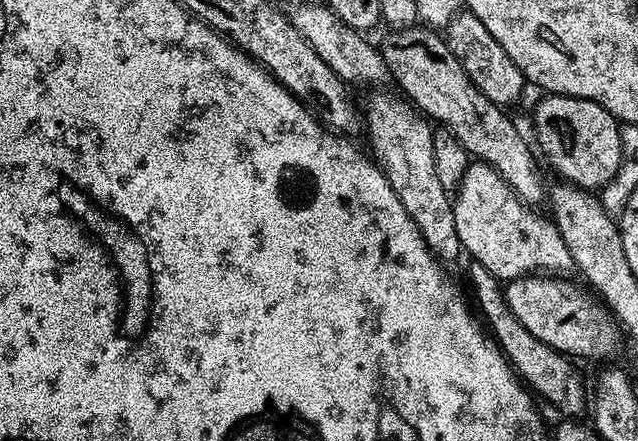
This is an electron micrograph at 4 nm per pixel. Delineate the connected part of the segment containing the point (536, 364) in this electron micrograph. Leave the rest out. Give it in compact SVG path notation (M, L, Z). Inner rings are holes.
M470 260L468 264L467 273L475 299L479 303L478 312L510 365L513 366L514 372L530 390L555 405L563 413L562 416L569 419L582 416L581 413L587 409L587 385L586 382L584 385L580 373L573 368L574 362L566 354L558 352L549 344L537 339L535 335L531 335L531 331L515 319L515 313L506 303L504 286L497 277L491 275L491 271L478 261Z

